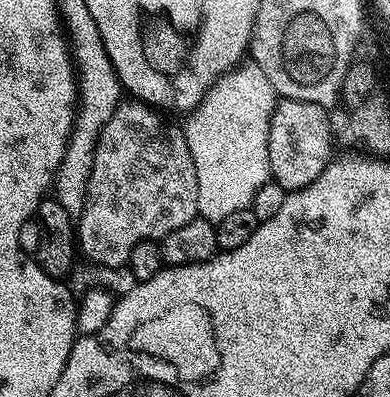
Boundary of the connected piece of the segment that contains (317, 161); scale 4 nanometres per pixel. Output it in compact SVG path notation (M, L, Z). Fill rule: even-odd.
M280 98L269 121L269 165L271 179L288 193L299 191L317 181L333 158L331 152L331 119L328 108L309 101Z

